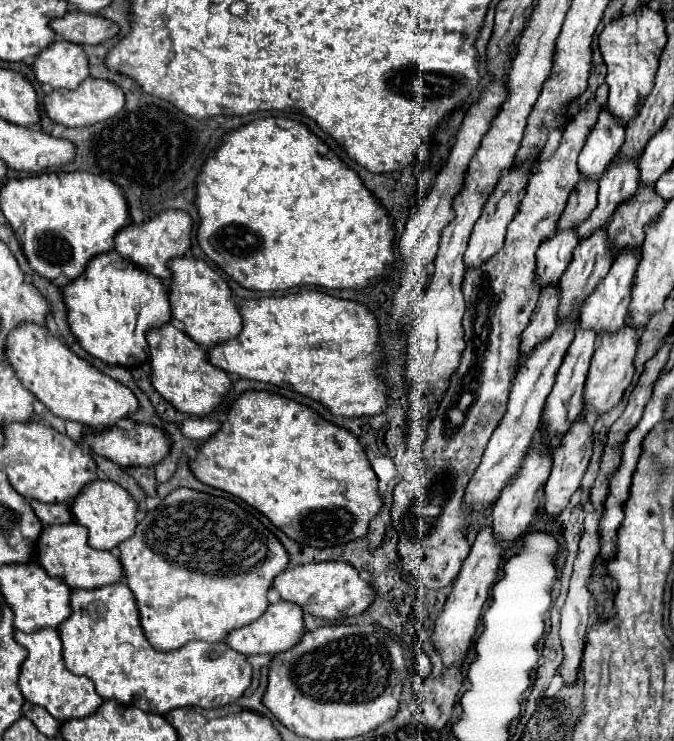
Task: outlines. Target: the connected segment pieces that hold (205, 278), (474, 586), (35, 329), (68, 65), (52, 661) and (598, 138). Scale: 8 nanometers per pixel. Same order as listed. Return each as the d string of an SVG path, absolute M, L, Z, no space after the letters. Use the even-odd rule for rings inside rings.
M184 256L184 258L174 258L170 262L170 270L174 272L170 284L172 314L176 320L184 322L186 334L194 342L206 348L214 348L226 340L240 336L242 314L238 300L234 298L234 292L228 286L228 282L212 266L208 266L204 260Z
M492 524L484 526L478 532L476 542L472 544L468 558L464 560L460 574L454 580L454 590L448 596L442 614L436 618L436 630L434 630L432 642L436 644L438 652L442 654L444 666L450 666L458 658L462 658L466 654L468 646L472 644L472 636L476 634L476 626L478 626L478 622L482 618L482 608L484 608L484 602L488 600L488 592L490 592L490 588L494 584L500 560L502 560L500 540L496 538L496 534L492 530Z
M22 324L20 330L12 330L6 342L6 358L12 364L18 378L24 382L40 402L44 402L52 414L74 420L90 428L110 428L120 420L138 412L138 398L134 392L118 380L102 374L88 360L76 356L66 342L52 336L46 326Z
M58 38L38 54L34 72L42 84L50 84L56 90L74 90L88 78L88 56L80 44Z
M38 630L30 634L16 632L16 642L28 650L28 658L20 672L20 692L28 702L44 706L60 722L86 718L100 708L104 700L96 694L94 684L86 676L72 674L64 666L64 654L58 630Z
M600 110L596 126L588 132L586 144L578 158L578 170L582 174L588 174L590 178L600 178L604 172L604 166L618 154L620 146L624 144L626 126L620 126L608 110Z

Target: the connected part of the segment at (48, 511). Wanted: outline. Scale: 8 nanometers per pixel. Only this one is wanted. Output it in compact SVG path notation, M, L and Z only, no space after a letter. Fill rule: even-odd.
M32 500L30 504L44 526L70 524L72 522L72 514L70 514L70 508L66 504L44 504L38 500Z

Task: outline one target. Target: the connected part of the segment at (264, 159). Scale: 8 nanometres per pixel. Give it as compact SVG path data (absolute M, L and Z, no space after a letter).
M260 118L246 126L240 126L224 136L220 150L208 158L200 176L198 176L198 212L200 212L200 228L198 228L198 242L206 256L214 260L224 272L228 272L236 282L244 288L252 290L288 290L294 286L324 286L324 288L366 288L374 278L386 274L386 268L396 260L394 256L394 220L388 214L386 206L364 186L358 172L352 170L342 160L330 160L320 152L324 142L302 122L290 118Z

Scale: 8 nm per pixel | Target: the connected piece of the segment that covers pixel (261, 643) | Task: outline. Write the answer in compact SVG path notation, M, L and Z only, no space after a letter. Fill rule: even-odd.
M282 600L278 604L270 604L268 610L252 624L232 630L232 634L228 634L228 638L226 638L226 644L242 654L248 654L248 656L252 656L252 654L280 654L280 652L296 646L296 642L300 642L304 632L306 632L304 610L300 610L300 606L296 606L294 602Z

